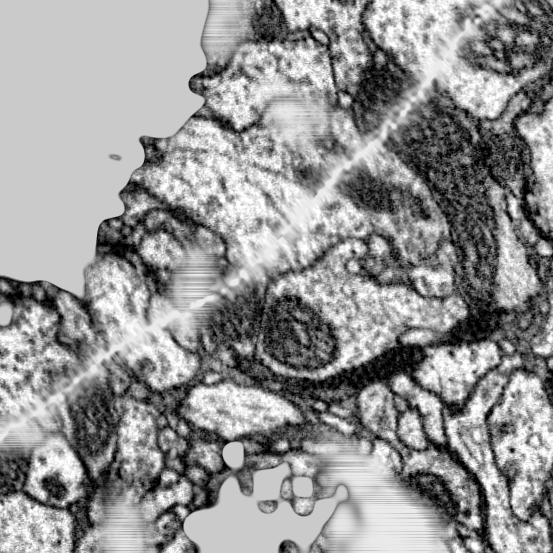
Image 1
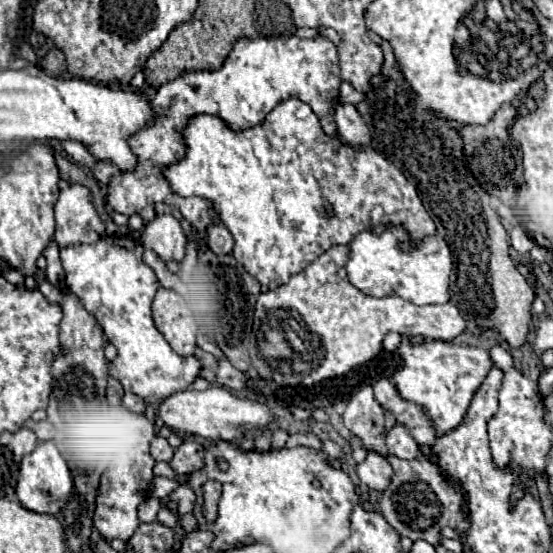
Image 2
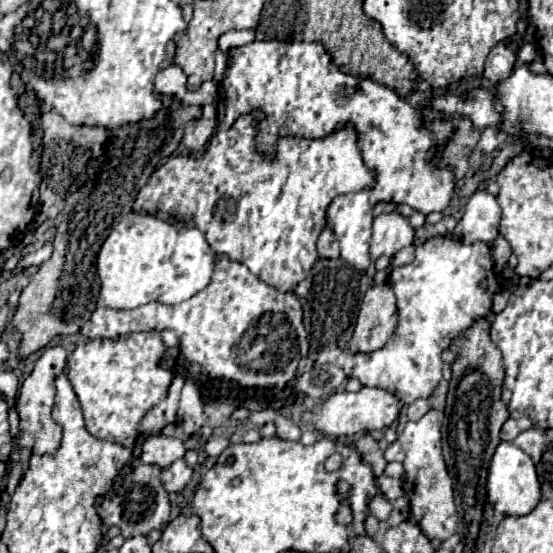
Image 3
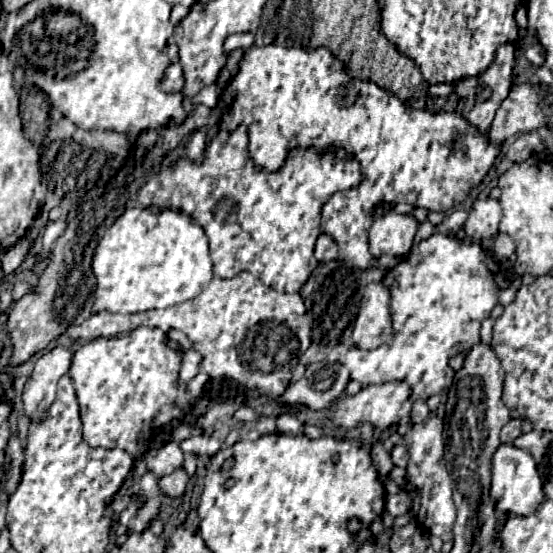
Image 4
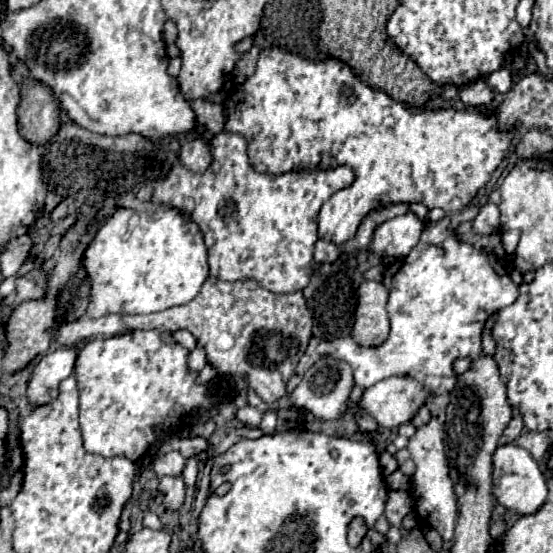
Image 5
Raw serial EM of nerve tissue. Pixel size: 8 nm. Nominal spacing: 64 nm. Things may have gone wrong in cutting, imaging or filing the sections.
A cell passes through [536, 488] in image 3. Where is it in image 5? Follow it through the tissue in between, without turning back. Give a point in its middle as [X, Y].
[516, 481]

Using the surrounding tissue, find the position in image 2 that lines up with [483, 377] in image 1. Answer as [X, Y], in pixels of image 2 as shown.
[476, 383]

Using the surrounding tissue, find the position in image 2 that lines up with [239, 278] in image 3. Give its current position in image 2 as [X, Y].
[313, 278]

